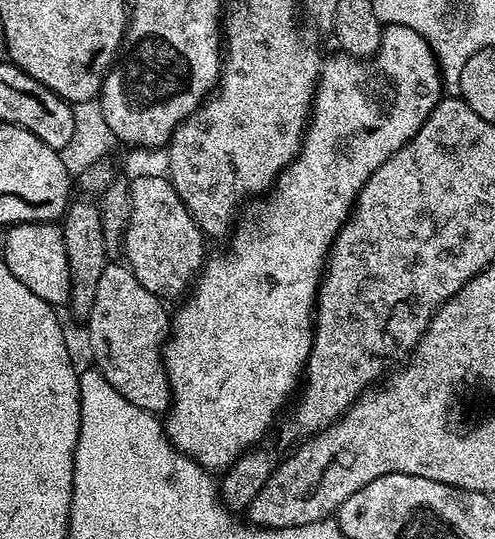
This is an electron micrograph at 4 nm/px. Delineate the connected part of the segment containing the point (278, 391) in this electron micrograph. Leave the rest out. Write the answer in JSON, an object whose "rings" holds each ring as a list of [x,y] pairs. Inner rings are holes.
{"rings":[[[388,24],[382,29],[382,41],[378,51],[372,58],[359,58],[337,54],[325,61],[318,88],[314,92],[314,107],[310,109],[310,123],[306,126],[306,135],[302,137],[302,149],[298,151],[294,161],[285,168],[272,187],[261,198],[247,203],[241,209],[236,223],[229,237],[230,249],[219,256],[211,255],[203,263],[202,271],[198,273],[192,291],[185,297],[186,304],[178,308],[178,313],[173,313],[168,339],[162,349],[162,363],[166,365],[166,377],[170,383],[170,397],[172,403],[164,416],[166,436],[174,447],[186,455],[191,456],[199,466],[207,470],[225,470],[238,461],[240,456],[251,451],[266,436],[266,431],[274,424],[274,419],[282,412],[282,407],[291,403],[292,397],[299,391],[300,381],[304,376],[306,361],[310,358],[310,347],[314,345],[314,325],[312,313],[316,308],[318,286],[322,283],[326,257],[330,255],[330,247],[338,237],[338,231],[346,224],[346,219],[354,211],[354,204],[358,201],[360,190],[396,150],[400,150],[424,126],[428,114],[438,101],[443,99],[444,85],[442,73],[438,70],[438,59],[430,48],[429,42],[416,30],[399,24]]]}

